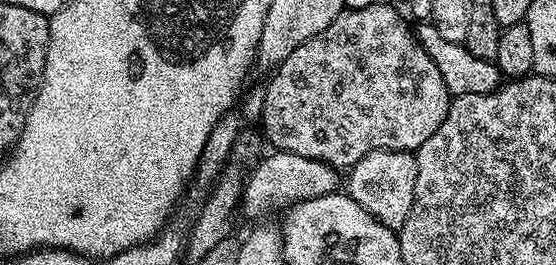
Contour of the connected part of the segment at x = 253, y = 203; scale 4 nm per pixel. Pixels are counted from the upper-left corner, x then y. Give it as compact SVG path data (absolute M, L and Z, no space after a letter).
M270 151L270 154L266 158L264 157L253 166L255 169L249 170L240 206L240 213L243 218L245 216L266 217L273 209L282 211L296 204L297 201L316 199L320 195L337 193L343 188L343 174L333 165L323 161L281 151Z

